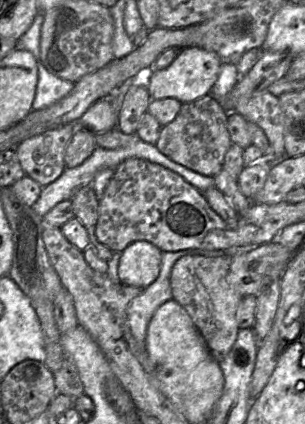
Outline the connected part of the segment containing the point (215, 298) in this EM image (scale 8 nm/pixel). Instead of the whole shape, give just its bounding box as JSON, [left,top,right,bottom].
[170,253,242,363]

